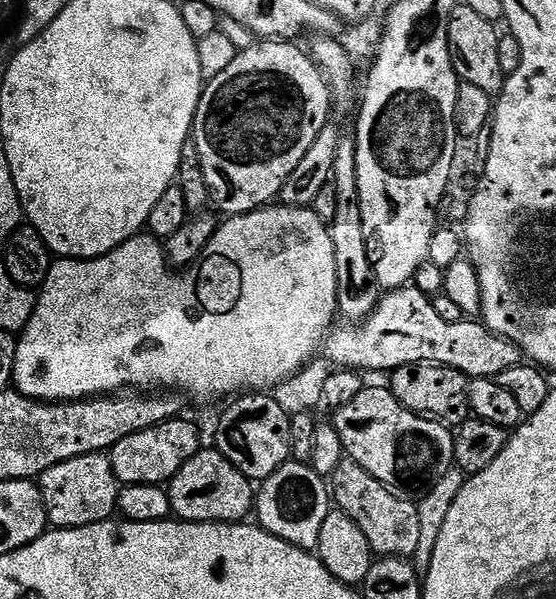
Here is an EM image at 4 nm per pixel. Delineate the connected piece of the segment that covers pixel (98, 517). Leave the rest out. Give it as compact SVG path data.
M94 452L77 458L69 458L38 477L39 493L47 511L47 523L52 529L84 528L100 524L116 515L115 503L121 487L110 459Z

